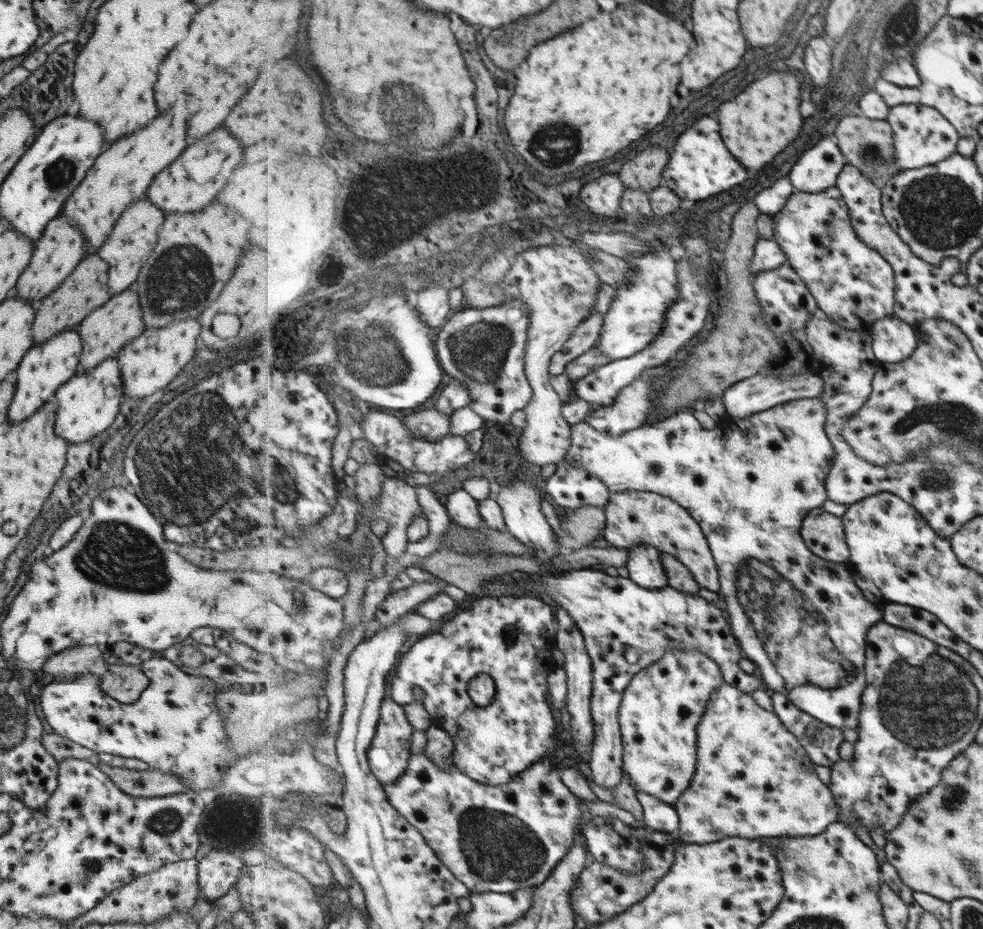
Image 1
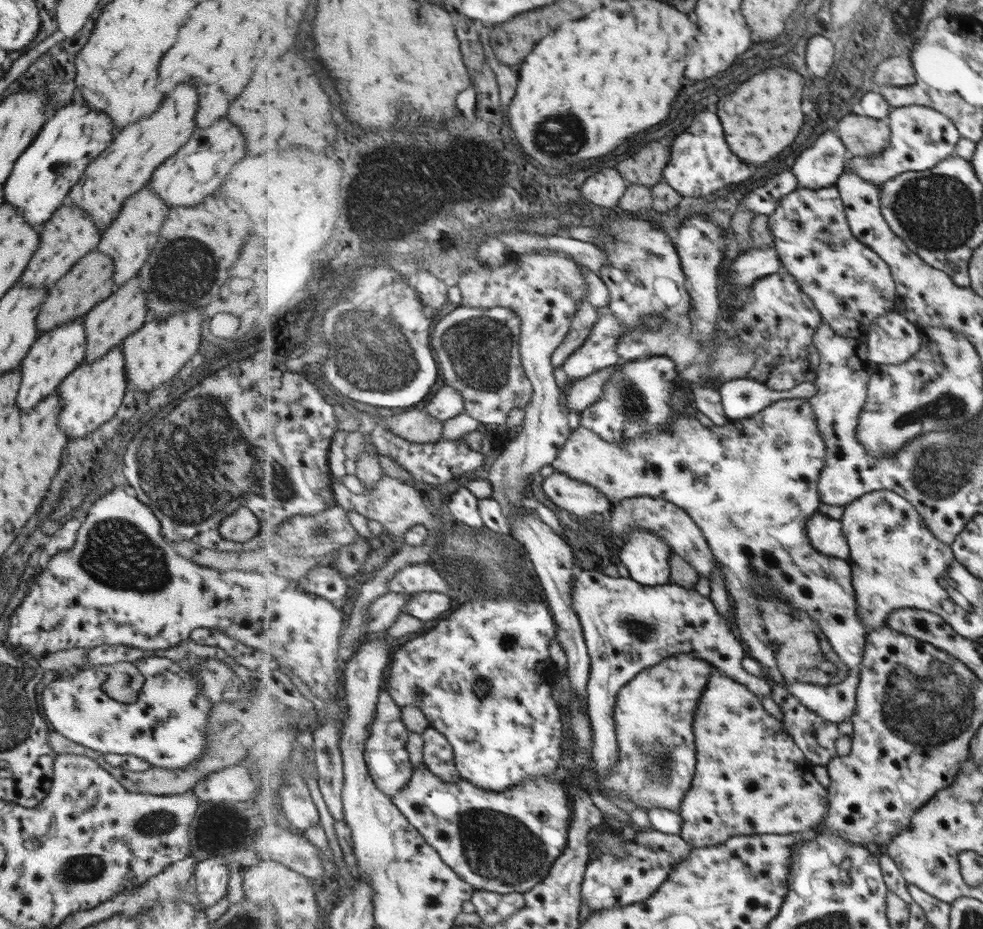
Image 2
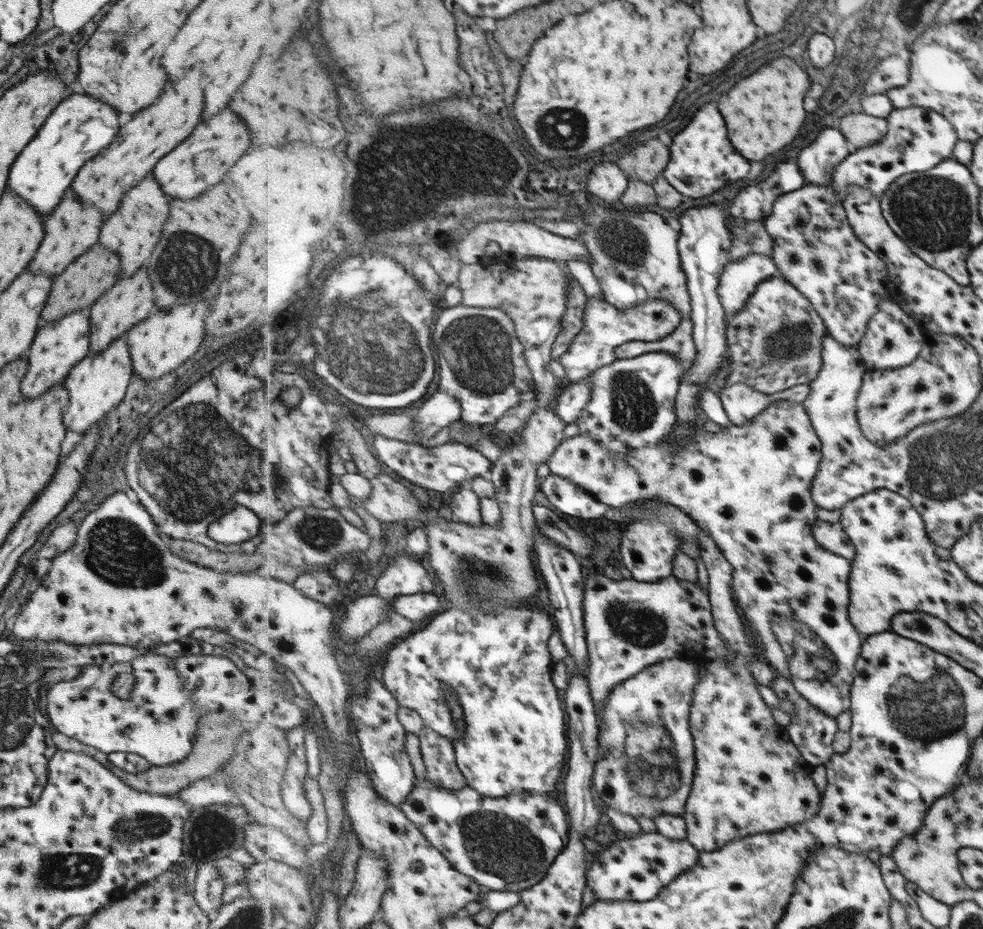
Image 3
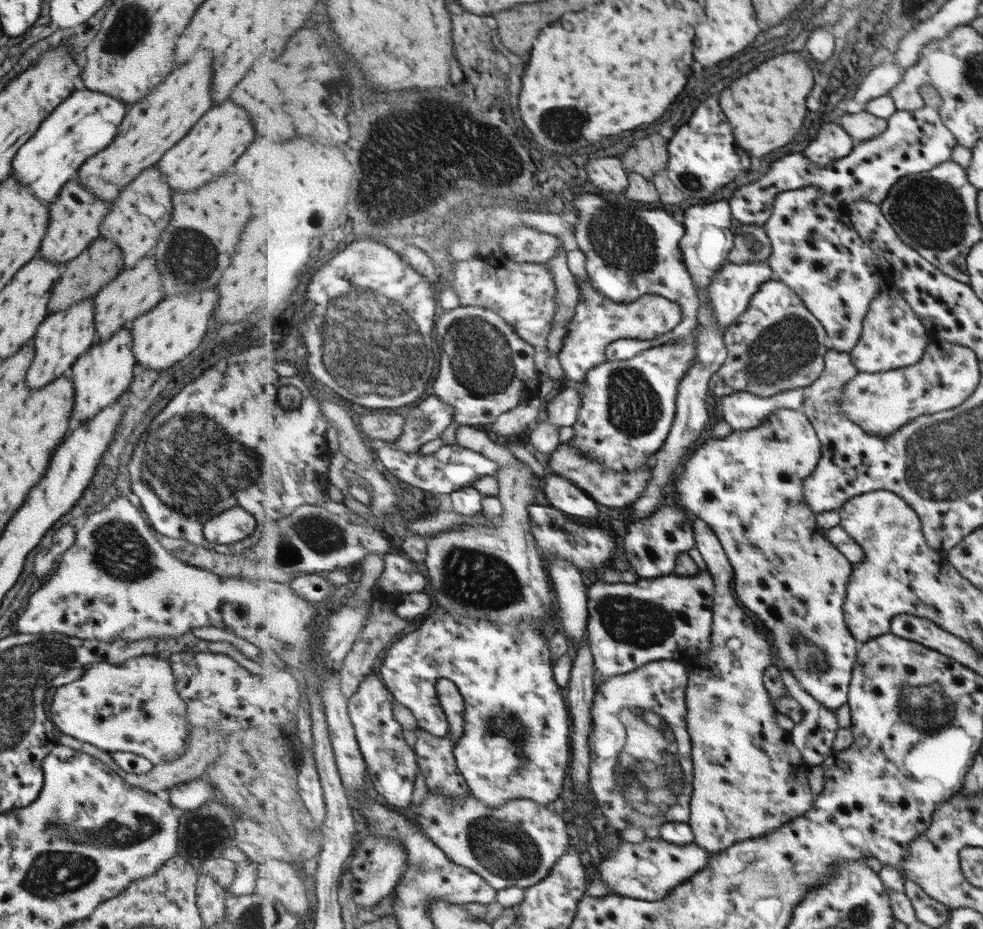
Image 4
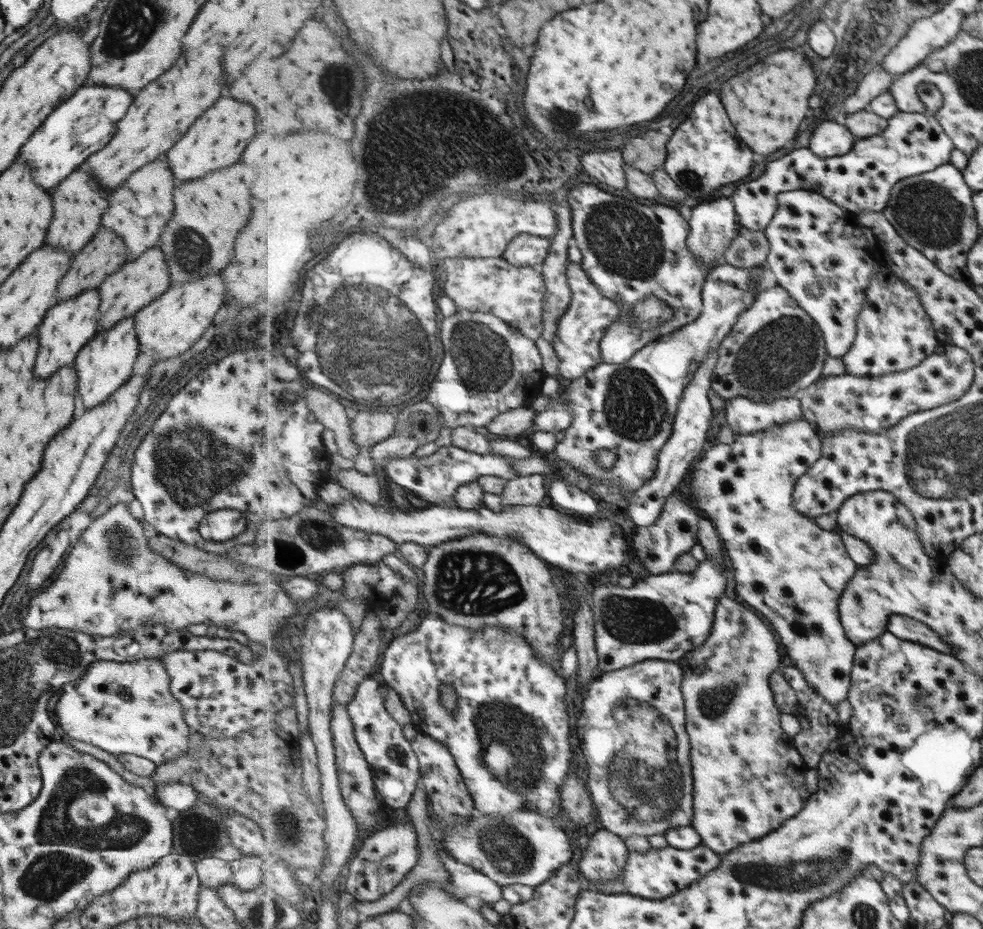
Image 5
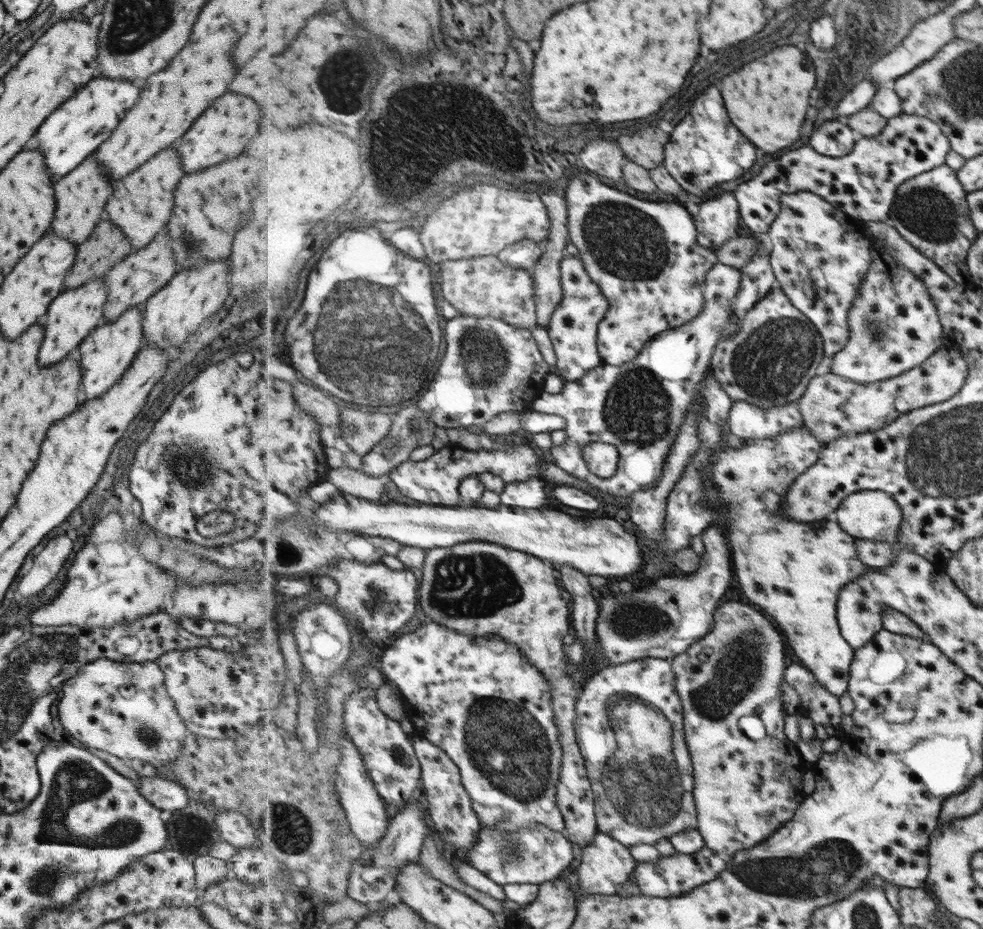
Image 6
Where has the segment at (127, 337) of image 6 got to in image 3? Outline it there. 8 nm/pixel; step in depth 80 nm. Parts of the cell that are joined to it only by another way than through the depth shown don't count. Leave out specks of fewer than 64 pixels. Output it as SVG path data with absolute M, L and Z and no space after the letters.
M123 334L111 341L101 352L87 354L69 369L62 383L70 398L61 418L67 431L81 434L103 419L107 412L115 411L132 374L130 364L129 347Z

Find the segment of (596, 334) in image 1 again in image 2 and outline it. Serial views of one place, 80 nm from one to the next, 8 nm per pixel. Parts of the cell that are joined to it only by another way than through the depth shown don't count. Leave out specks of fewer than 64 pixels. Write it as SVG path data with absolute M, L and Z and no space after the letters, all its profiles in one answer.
M585 299L578 306L577 312L572 318L571 332L567 334L563 344L553 353L552 363L555 367L562 368L565 361L589 340L595 324L597 324L597 319L598 314L594 304Z

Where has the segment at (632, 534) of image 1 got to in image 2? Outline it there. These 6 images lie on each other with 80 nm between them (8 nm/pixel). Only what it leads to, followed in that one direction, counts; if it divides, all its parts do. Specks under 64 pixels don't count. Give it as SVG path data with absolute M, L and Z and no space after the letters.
M636 496L626 498L621 502L613 503L611 514L611 540L621 544L633 529L639 527L654 530L661 535L672 548L673 553L682 556L689 564L692 564L699 572L700 576L705 575L712 583L712 572L716 569L717 561L713 554L710 543L703 534L698 523L691 518L688 511L674 502L669 502L663 498L653 498L652 496Z

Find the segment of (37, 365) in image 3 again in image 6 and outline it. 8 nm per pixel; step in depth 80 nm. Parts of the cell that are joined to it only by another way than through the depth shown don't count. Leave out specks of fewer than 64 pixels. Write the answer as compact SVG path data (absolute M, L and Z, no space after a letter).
M99 278L88 280L71 290L62 290L51 300L42 319L45 338L43 338L43 342L39 346L39 354L37 354L39 366L49 366L49 364L59 362L71 348L78 346L91 329L103 321L101 309L103 309L105 299L106 284L103 278Z

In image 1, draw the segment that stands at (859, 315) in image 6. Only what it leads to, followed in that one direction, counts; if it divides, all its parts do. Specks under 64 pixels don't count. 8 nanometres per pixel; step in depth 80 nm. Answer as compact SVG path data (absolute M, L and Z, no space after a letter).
M894 315L875 321L870 334L875 360L880 364L907 361L918 347L916 326Z

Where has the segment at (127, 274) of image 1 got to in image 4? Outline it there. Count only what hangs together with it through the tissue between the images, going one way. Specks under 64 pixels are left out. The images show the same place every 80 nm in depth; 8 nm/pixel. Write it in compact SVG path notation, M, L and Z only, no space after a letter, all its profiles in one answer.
M151 166L141 174L137 174L111 202L99 223L99 235L105 240L113 241L120 248L124 262L123 269L126 269L151 253L157 241L160 241L157 236L167 226L169 214L171 214L171 192L167 184L161 180L161 172L157 170L157 166Z

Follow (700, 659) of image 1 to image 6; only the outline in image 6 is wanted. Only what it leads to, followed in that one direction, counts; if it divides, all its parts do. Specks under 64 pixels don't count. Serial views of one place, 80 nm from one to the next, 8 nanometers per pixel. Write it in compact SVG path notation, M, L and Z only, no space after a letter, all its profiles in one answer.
M645 658L621 666L608 666L595 674L587 686L584 687L583 697L578 704L579 719L577 719L579 746L583 751L583 756L587 759L587 770L590 770L590 781L595 792L595 806L598 821L598 829L609 836L615 838L631 850L632 846L639 844L658 844L662 838L671 838L686 830L698 828L698 808L694 798L694 762L690 755L689 746L686 743L684 728L685 711L682 698L679 697L677 688L677 673L671 661L656 658Z

